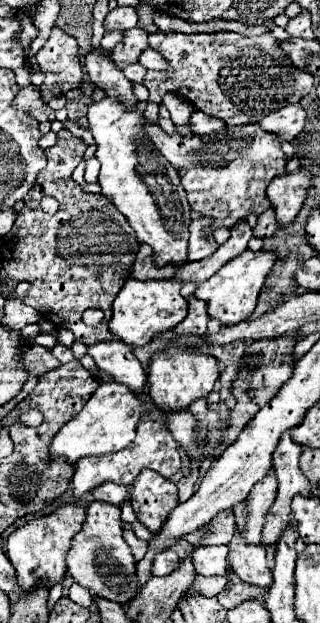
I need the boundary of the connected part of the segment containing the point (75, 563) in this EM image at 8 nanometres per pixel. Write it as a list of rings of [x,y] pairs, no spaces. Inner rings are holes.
[[[91,502],[87,508],[87,518],[81,532],[73,538],[73,544],[67,552],[67,572],[73,576],[75,582],[85,586],[89,592],[127,604],[137,594],[137,576],[135,576],[135,558],[131,548],[125,544],[123,536],[123,522],[121,510],[115,504],[105,502]]]

